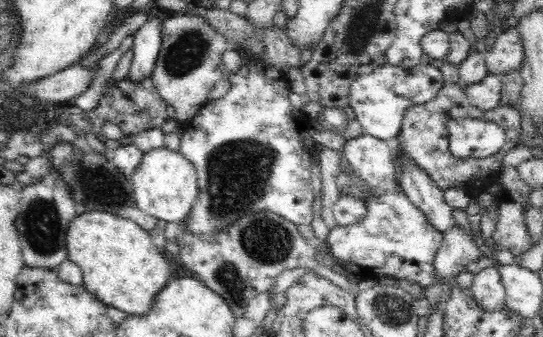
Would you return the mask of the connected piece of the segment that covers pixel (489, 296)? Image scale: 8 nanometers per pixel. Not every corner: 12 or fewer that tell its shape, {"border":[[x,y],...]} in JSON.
{"border":[[494,266],[473,275],[473,302],[485,312],[506,307],[506,291]]}

